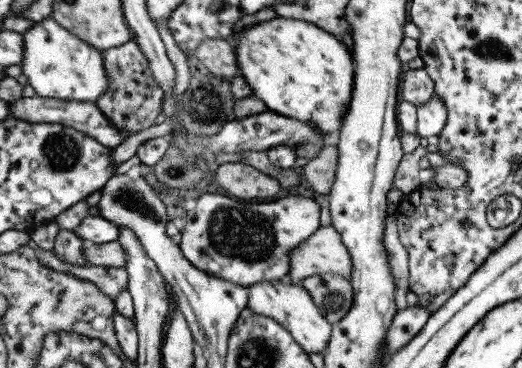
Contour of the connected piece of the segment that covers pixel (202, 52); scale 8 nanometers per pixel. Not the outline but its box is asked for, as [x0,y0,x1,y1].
[190,39,239,79]

